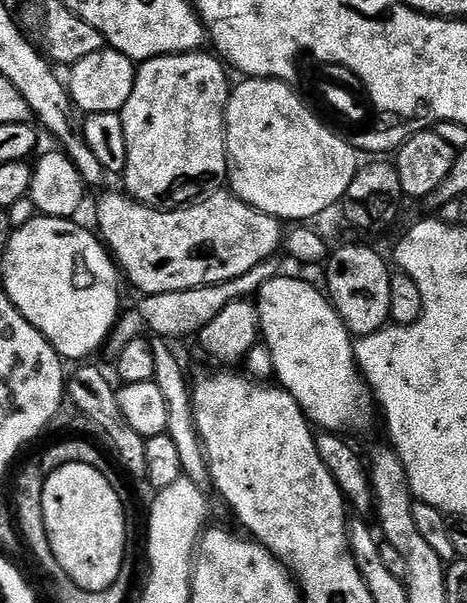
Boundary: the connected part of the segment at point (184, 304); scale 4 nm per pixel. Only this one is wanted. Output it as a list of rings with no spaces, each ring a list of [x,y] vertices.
[[[271,259],[264,263],[256,263],[256,267],[252,267],[252,271],[248,271],[236,279],[228,279],[219,285],[205,285],[204,287],[185,289],[184,291],[143,296],[141,298],[142,305],[146,308],[147,315],[150,316],[151,327],[158,332],[155,334],[162,335],[162,332],[165,331],[166,309],[170,309],[171,335],[174,337],[190,337],[194,333],[195,336],[201,334],[202,329],[208,327],[208,323],[212,323],[212,319],[216,319],[216,315],[220,315],[220,311],[224,311],[224,307],[228,307],[228,303],[253,298],[258,290],[264,287],[264,283],[268,283],[282,272],[282,265],[278,262],[278,259]]]

